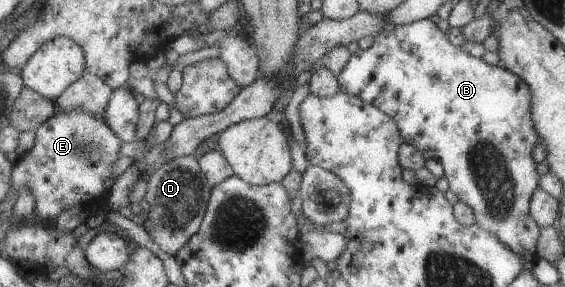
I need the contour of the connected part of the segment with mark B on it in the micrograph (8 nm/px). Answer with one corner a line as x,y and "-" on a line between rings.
430,18
415,21
411,25
386,27
374,36
374,43
371,47
366,50
359,48
356,53
351,54
347,65
343,67
343,71
336,76
339,81
339,89
342,92
357,96
384,111
397,123
401,137
403,137
405,142
421,151
425,159
437,159
441,161
445,176
448,177
451,191
473,210
476,223
479,224
479,227
483,227
485,231
489,231
491,235
495,235
505,247
509,247
511,251
515,251
517,255
521,255
524,267
532,271
533,266
538,260
537,242
539,241
539,237
541,237
541,228
530,214
531,195
533,195
537,187
540,187
540,175
536,171
538,163
533,160
533,148
535,147
535,143
539,142
539,136
535,131
531,115
531,91
529,91
529,87
527,87
523,79
519,79
517,75
513,75
509,69
502,68
500,65
487,64
482,58
467,55
463,49
459,49
459,46
453,46
449,42
447,31
441,31
437,24

